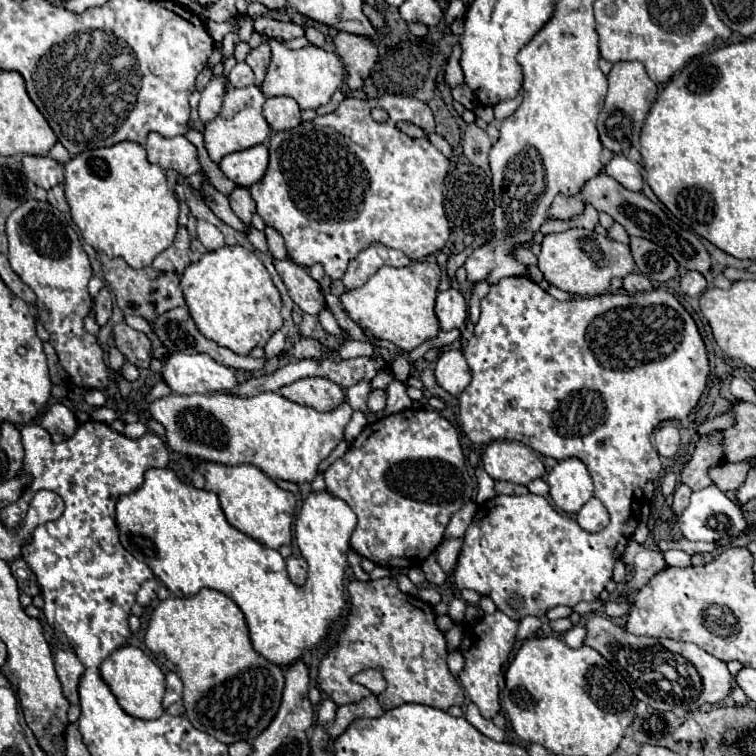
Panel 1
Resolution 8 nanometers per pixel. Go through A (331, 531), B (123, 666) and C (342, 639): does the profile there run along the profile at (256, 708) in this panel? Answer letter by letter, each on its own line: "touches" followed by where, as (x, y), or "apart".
A: touches (243, 615)
B: touches (161, 666)
C: apart

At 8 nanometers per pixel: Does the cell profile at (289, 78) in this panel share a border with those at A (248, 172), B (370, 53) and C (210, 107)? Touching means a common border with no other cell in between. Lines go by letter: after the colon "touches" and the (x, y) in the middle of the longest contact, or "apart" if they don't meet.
A: apart
B: touches (342, 63)
C: apart

